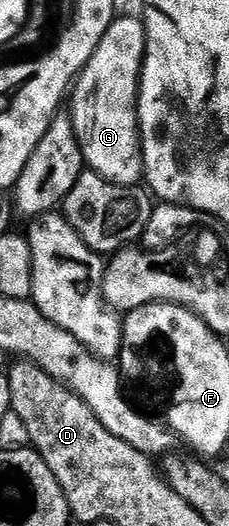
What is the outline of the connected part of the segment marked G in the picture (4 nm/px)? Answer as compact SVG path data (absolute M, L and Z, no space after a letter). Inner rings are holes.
M115 17L78 75L68 98L68 117L74 126L78 147L82 150L82 161L93 173L104 176L110 182L134 184L143 175L137 102L138 79L145 53L146 29L142 27L141 17ZM89 98L90 106L86 106Z

